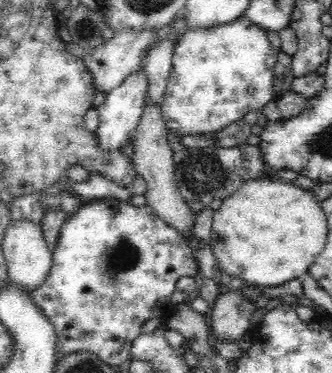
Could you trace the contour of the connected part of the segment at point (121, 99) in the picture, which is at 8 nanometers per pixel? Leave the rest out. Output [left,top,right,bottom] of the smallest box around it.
[94,67,148,149]

